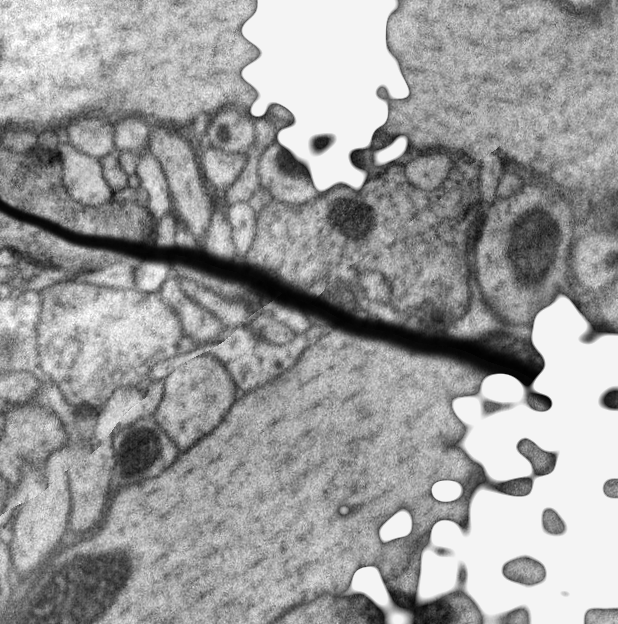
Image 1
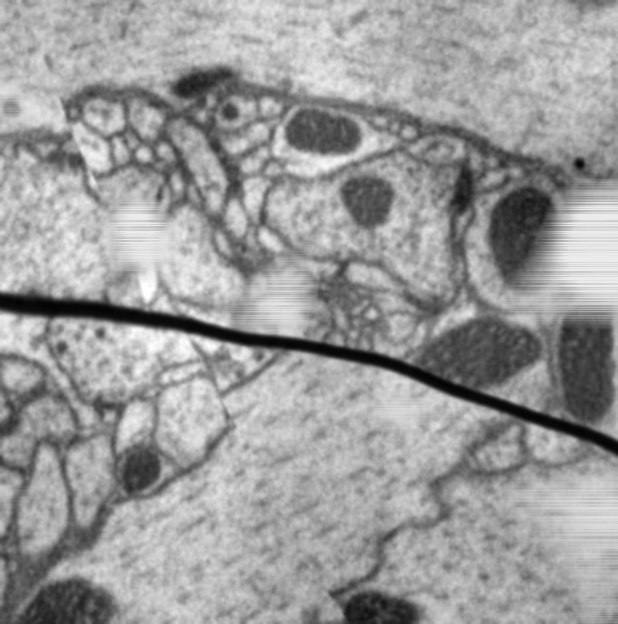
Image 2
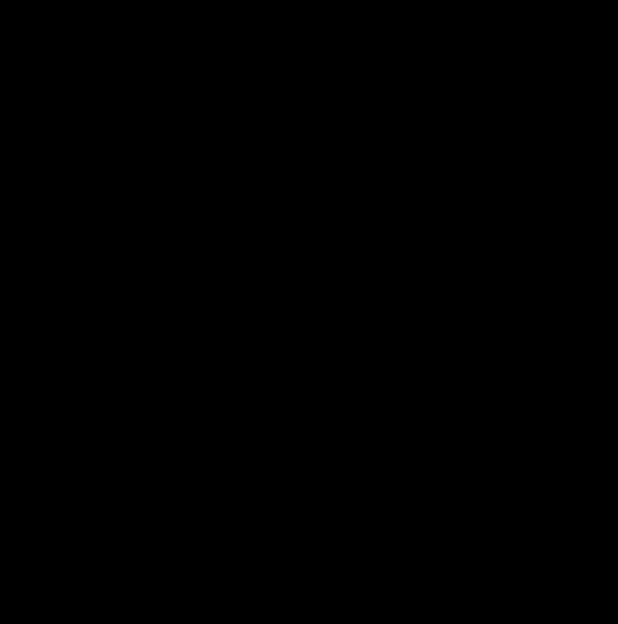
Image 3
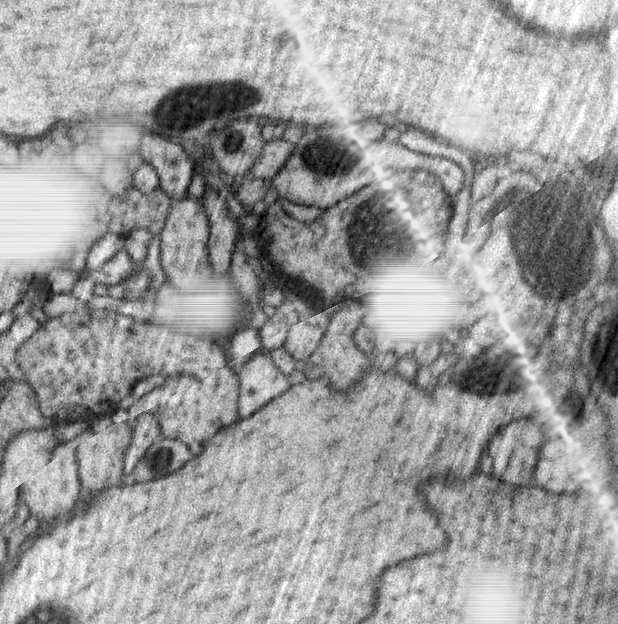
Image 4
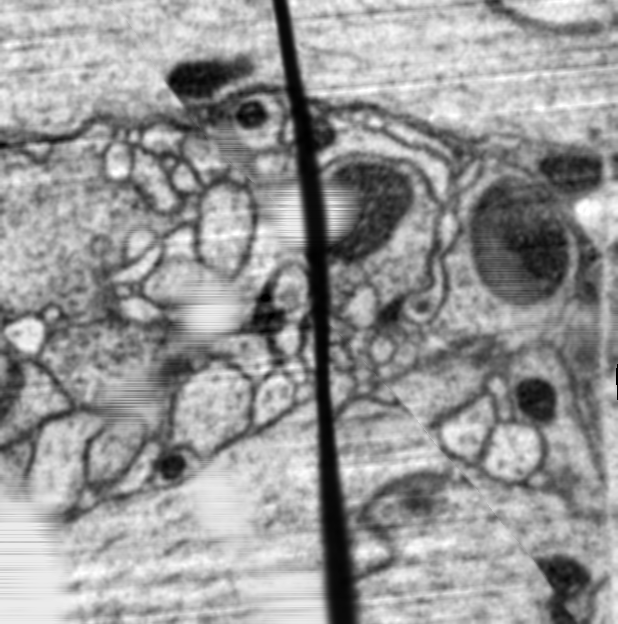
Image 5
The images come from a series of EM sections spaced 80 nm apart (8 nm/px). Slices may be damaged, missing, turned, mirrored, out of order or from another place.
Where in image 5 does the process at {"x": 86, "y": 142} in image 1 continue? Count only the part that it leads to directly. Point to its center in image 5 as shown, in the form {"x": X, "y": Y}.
{"x": 163, "y": 139}

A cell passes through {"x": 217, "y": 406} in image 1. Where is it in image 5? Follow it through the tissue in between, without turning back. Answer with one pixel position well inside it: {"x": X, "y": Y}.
{"x": 215, "y": 406}

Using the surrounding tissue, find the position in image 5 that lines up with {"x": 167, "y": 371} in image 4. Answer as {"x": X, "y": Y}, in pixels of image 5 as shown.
{"x": 205, "y": 368}

